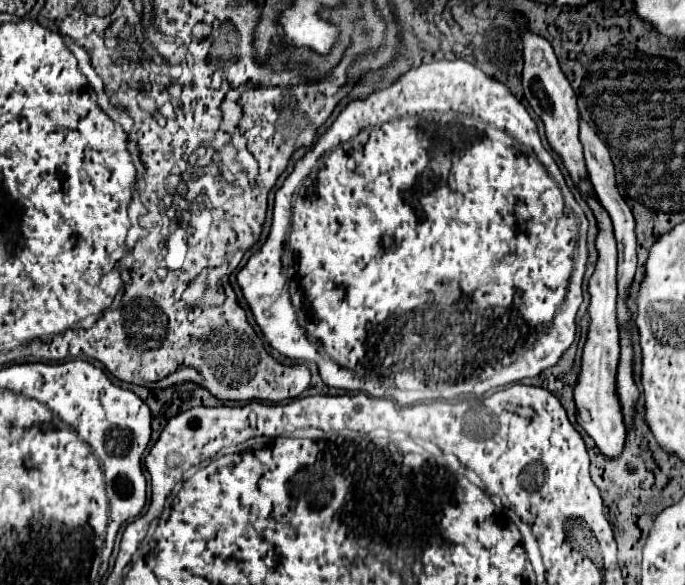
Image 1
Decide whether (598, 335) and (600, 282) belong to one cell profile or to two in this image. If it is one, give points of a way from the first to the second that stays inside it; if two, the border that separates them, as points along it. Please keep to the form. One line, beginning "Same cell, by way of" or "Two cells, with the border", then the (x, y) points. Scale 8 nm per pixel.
Same cell, by way of (601, 308)

